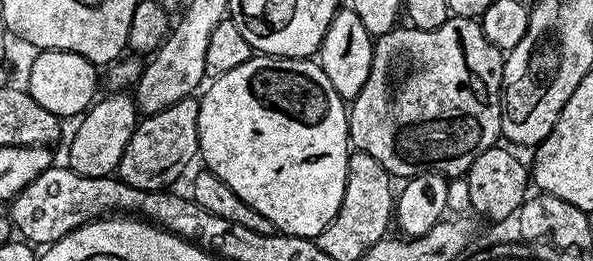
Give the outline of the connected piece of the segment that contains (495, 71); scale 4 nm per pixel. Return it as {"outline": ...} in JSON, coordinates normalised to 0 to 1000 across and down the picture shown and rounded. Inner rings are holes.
{"outline":[[[761,61],[737,115],[710,115],[691,100],[668,100],[632,153],[632,188],[629,192],[629,253],[622,253],[622,299],[602,360],[602,375],[590,387],[589,441],[585,452],[585,513],[590,548],[607,582],[629,590],[642,636],[659,663],[661,678],[691,682],[707,674],[713,659],[735,659],[755,682],[774,682],[788,663],[798,636],[798,621],[818,575],[836,563],[838,540],[845,521],[845,341],[848,330],[848,238],[852,199],[833,172],[831,161],[818,138],[813,100],[806,73],[793,61]]]}

